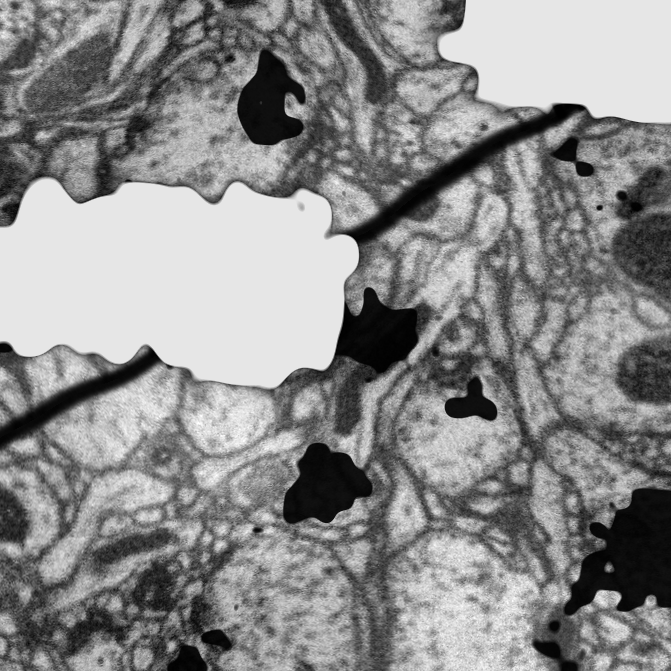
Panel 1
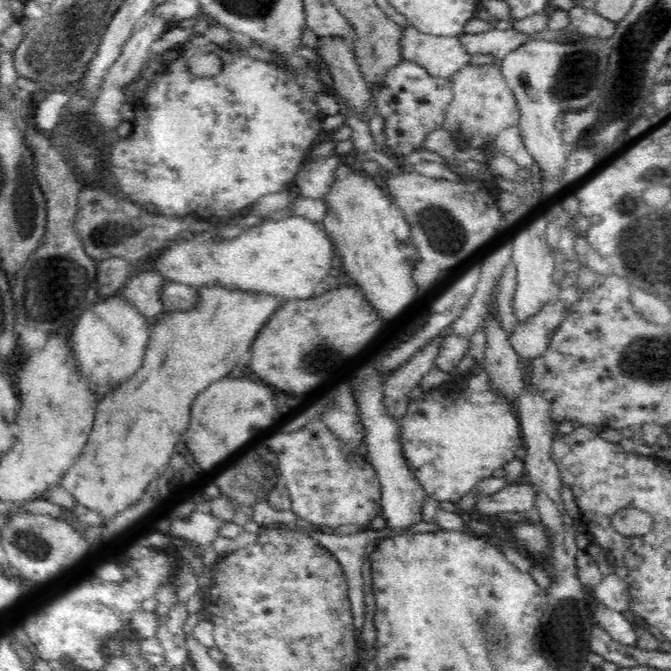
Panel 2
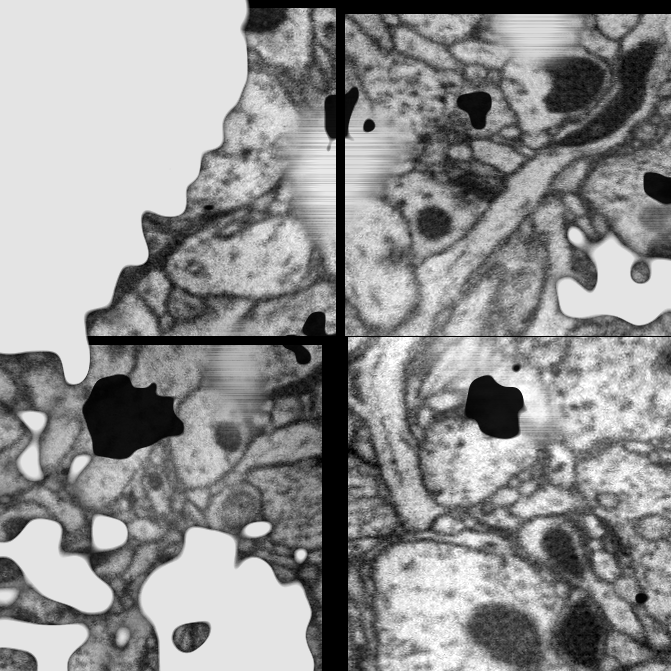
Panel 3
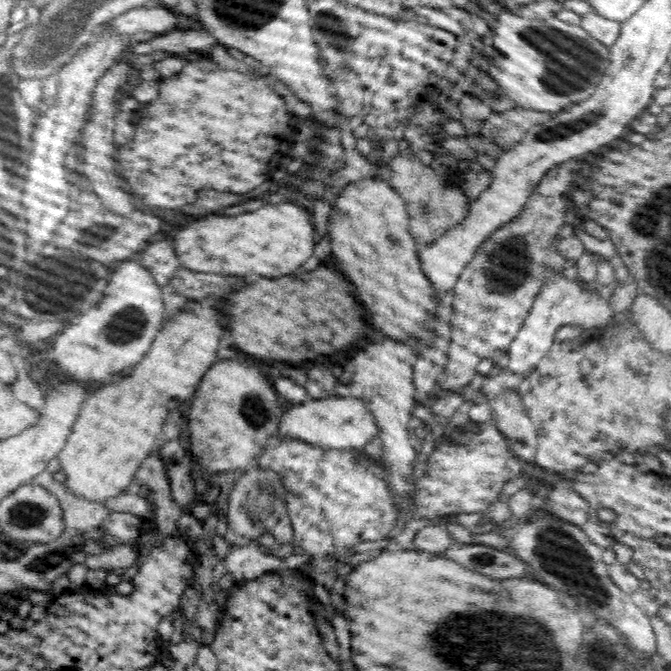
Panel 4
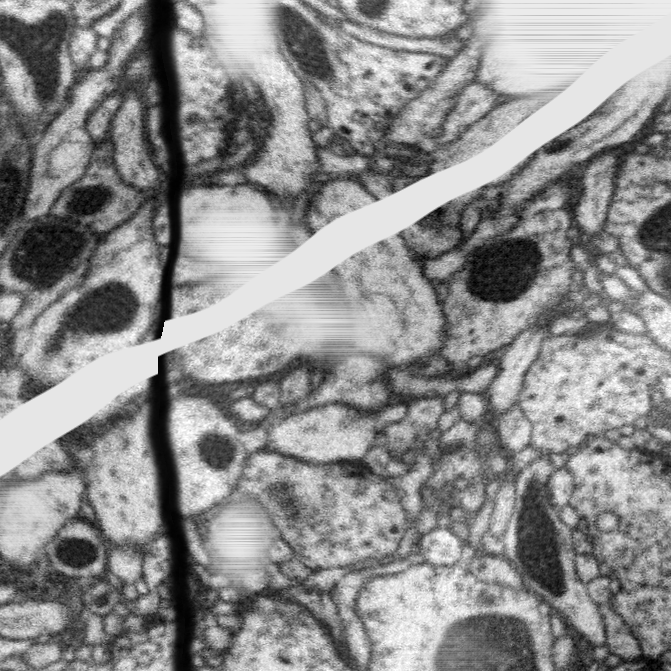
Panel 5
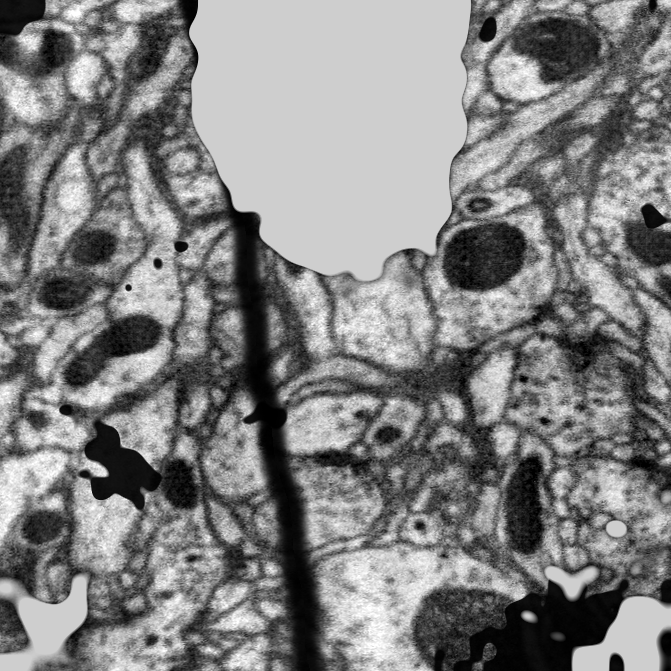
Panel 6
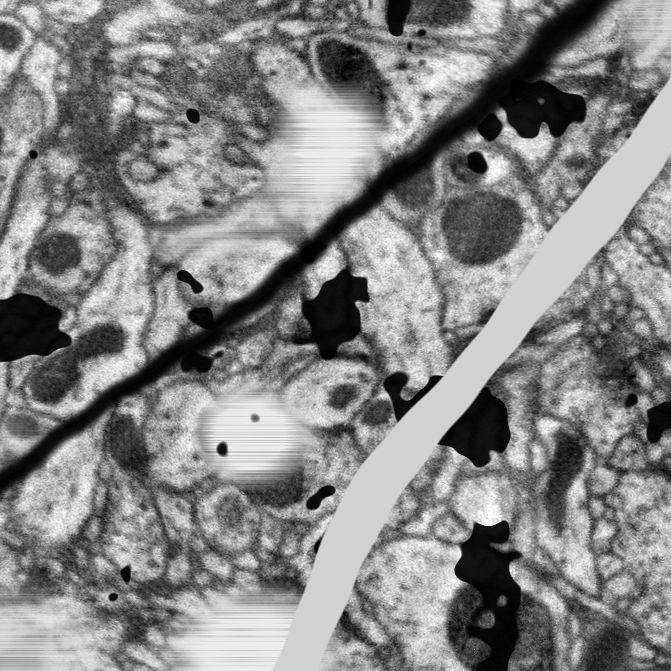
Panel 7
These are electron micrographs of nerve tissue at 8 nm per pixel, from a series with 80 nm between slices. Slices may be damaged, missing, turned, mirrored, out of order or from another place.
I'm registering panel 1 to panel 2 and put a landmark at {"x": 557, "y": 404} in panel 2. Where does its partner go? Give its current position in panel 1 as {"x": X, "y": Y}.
{"x": 561, "y": 413}

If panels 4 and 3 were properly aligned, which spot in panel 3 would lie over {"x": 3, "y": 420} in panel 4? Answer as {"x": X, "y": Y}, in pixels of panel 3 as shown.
{"x": 3, "y": 435}

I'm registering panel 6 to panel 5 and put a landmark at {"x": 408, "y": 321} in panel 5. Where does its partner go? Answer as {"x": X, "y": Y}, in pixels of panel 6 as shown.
{"x": 385, "y": 309}

